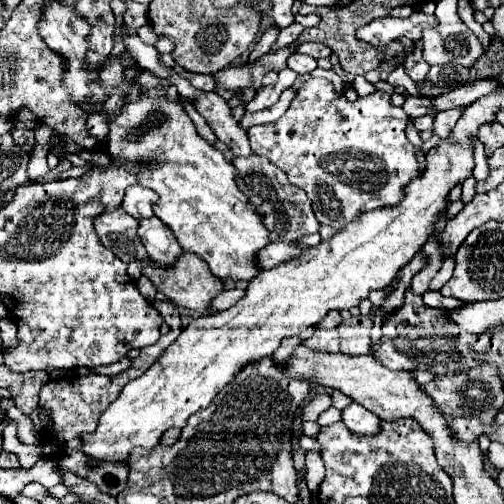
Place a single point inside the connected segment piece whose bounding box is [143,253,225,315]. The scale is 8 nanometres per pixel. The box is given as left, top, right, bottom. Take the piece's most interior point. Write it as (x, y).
(190, 284)

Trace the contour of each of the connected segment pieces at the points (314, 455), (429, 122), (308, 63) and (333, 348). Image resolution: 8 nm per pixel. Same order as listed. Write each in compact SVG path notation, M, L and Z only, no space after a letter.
M307 451L305 455L305 481L307 481L307 487L311 491L319 491L319 481L323 481L323 475L325 475L325 465L323 465L323 459L317 451Z
M433 115L417 117L417 119L413 119L413 125L419 131L419 135L421 135L423 141L427 141L427 139L433 137Z
M293 53L293 55L289 55L287 65L289 65L289 69L293 69L299 75L307 75L307 73L311 73L317 67L317 61L313 57L309 57L309 55Z
M325 329L317 331L313 337L303 341L311 349L323 349L327 353L339 353L339 335L335 329Z

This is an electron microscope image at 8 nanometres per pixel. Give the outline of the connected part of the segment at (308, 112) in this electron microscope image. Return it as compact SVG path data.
M305 79L283 117L277 123L251 127L247 137L257 155L271 159L289 175L293 185L307 193L313 203L313 213L321 225L341 229L359 213L399 203L403 199L403 185L419 175L415 147L405 137L407 115L401 107L395 107L389 97L391 95L385 91L375 91L373 95L357 101L347 101L335 91L331 81Z

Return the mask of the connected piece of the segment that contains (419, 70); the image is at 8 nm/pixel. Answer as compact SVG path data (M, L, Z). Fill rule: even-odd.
M421 41L415 43L415 47L413 47L411 55L405 59L403 67L405 67L405 73L407 73L413 81L417 81L417 83L427 77L429 65L423 61L423 47L421 47Z

